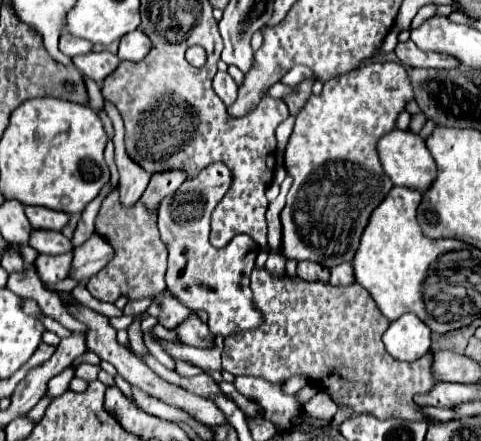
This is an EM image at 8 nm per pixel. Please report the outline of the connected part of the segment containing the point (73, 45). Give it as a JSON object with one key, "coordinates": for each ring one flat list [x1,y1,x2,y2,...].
{"coordinates":[[64,32,60,36,60,50,66,54,66,56,78,56,78,54,88,54,92,50,92,42,88,40,82,40,82,38,76,38,68,32]]}

